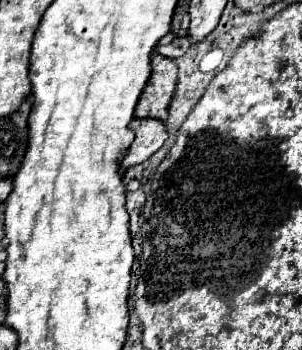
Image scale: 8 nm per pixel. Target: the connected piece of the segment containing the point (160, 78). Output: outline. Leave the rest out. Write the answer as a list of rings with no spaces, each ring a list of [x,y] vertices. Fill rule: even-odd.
[[[156,52],[152,56],[150,80],[144,86],[144,92],[140,94],[140,102],[134,110],[134,116],[166,120],[168,104],[170,104],[172,92],[176,88],[176,78],[178,78],[178,68],[176,68],[174,60]]]

